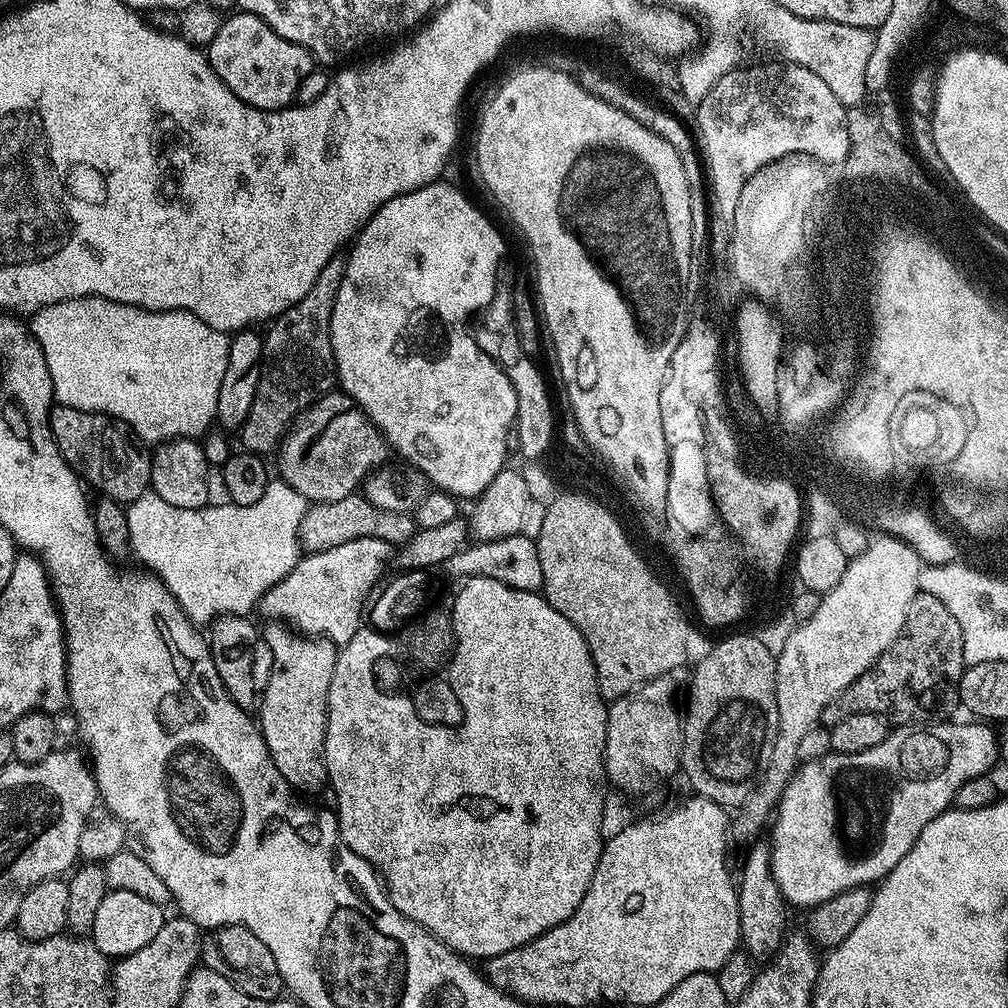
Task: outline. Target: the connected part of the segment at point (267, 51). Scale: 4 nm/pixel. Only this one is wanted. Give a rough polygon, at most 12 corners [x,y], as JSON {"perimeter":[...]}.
{"perimeter":[[237,11],[208,64],[251,108],[275,112],[314,71],[302,46]]}

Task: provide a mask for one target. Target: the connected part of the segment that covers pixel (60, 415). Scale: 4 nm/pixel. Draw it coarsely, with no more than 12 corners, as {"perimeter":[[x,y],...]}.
{"perimeter":[[56,406],[48,426],[85,485],[127,506],[149,453],[112,417]]}

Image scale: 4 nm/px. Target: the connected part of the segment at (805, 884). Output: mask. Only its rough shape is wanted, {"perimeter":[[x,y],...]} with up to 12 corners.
{"perimeter":[[896,726],[792,774],[774,882],[875,885],[1000,760],[995,727]]}

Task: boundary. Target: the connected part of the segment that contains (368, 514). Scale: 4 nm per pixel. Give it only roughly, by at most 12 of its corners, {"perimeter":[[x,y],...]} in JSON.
{"perimeter":[[363,494],[312,504],[302,518],[305,553],[378,538],[403,546],[418,531],[409,513]]}

